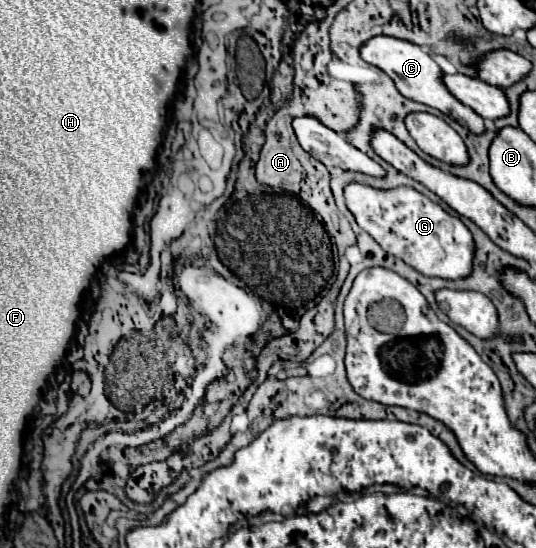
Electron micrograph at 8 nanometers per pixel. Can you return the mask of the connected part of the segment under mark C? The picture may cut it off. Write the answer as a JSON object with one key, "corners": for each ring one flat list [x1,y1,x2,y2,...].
{"corners":[[378,35,378,37,370,37,366,43,362,43,360,47,360,57,382,69,396,85,396,89,406,97,406,99,412,99,412,101,418,101,418,103,424,103,428,107,434,107,438,111,442,111,444,115,452,117,454,121,458,121,460,125,468,127,472,133,482,133,484,131,484,119,480,115,476,115,470,107,462,105,454,95,450,95,450,91,446,91,444,83,442,83,442,71,438,67,438,63,432,59,430,51,416,45,416,43,410,43,410,41,404,41,404,39,396,39,396,37,388,37,388,35]]}

